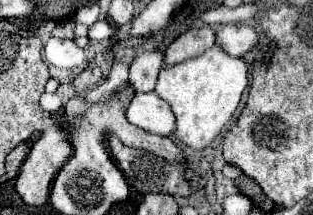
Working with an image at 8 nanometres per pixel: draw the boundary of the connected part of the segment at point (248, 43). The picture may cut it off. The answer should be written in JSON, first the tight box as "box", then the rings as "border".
{"box":[217,23,259,57],"border":[[[235,23],[235,25],[223,25],[217,31],[217,43],[233,57],[241,57],[247,51],[255,49],[259,45],[259,35],[253,27]]]}

